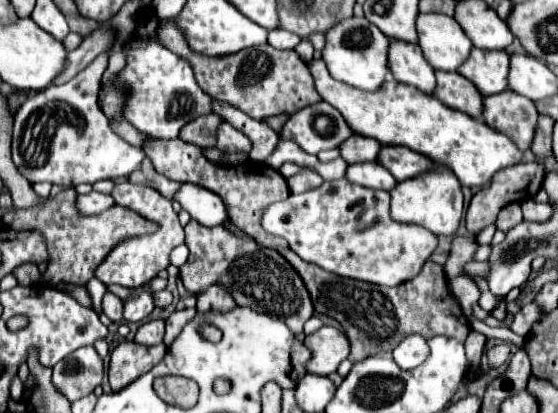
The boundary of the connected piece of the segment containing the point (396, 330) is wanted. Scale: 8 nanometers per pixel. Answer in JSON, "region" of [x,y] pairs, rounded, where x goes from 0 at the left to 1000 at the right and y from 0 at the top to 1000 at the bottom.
{"region":[[[520,598],[498,603],[505,622],[538,661],[556,719],[563,753],[573,763],[588,763],[602,772],[624,826],[627,826],[627,874],[652,874],[652,864],[674,860],[681,850],[703,850],[717,826],[738,806],[756,811],[760,821],[796,811],[810,816],[824,831],[835,826],[839,806],[846,801],[842,777],[828,758],[824,734],[803,700],[803,676],[796,666],[792,642],[778,632],[763,632],[756,656],[710,695],[681,695],[667,685],[649,685],[634,676],[616,676],[599,661],[588,661],[566,642],[541,632]]]}

